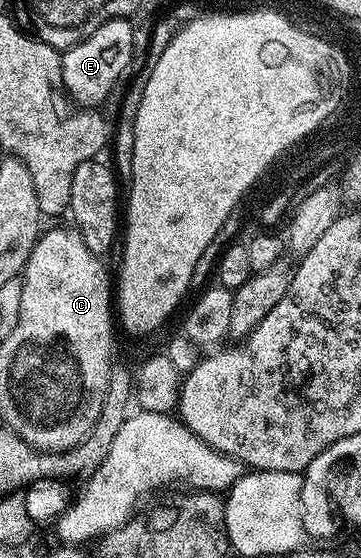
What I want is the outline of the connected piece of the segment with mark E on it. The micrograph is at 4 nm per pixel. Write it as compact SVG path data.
M111 18L88 38L69 46L60 55L62 80L69 98L81 108L100 108L112 94L116 81L128 70L132 62L134 33L128 18Z

